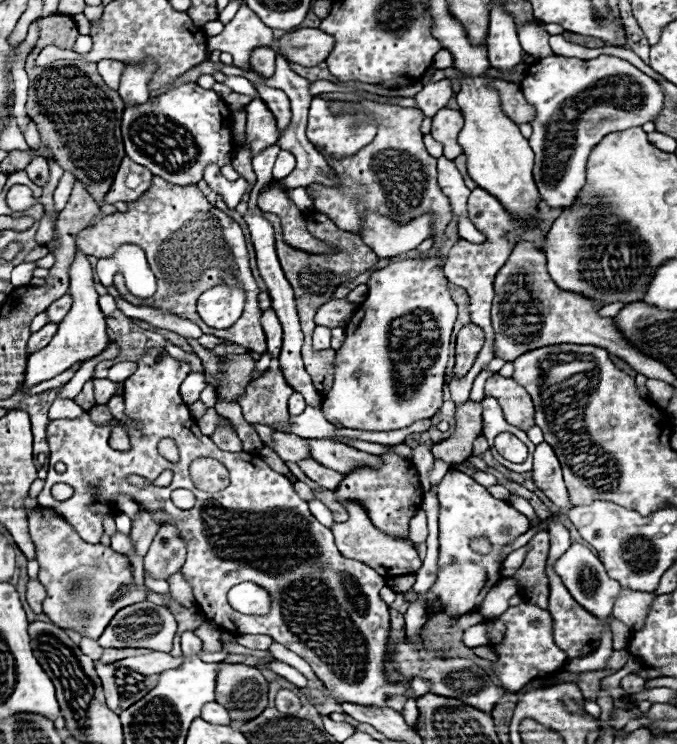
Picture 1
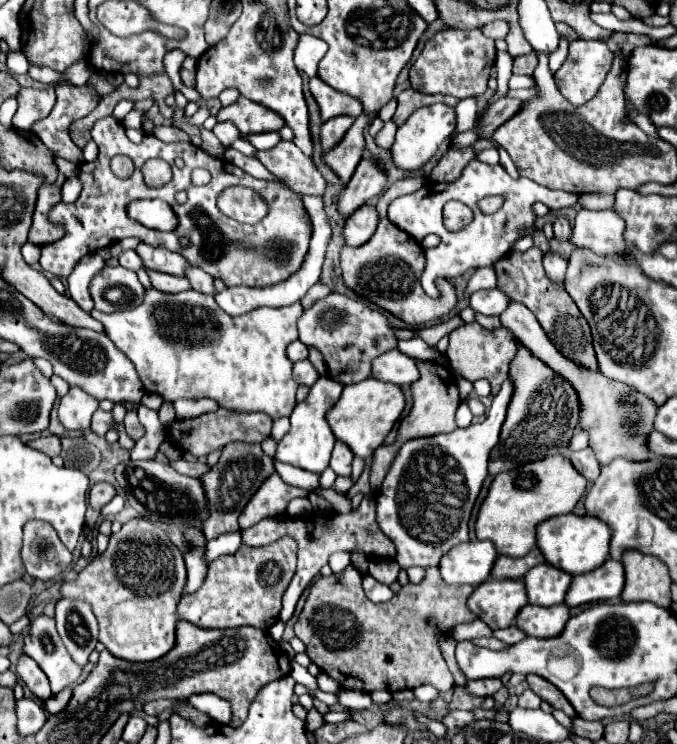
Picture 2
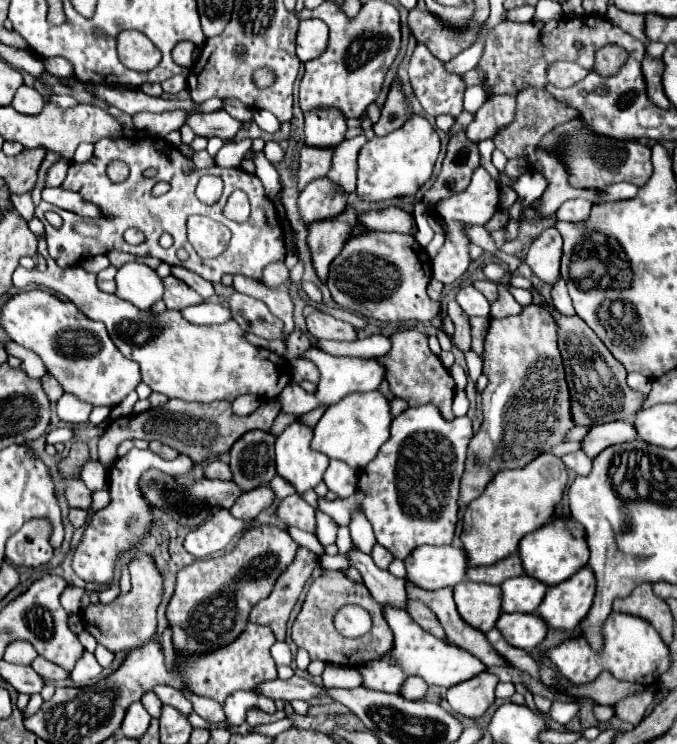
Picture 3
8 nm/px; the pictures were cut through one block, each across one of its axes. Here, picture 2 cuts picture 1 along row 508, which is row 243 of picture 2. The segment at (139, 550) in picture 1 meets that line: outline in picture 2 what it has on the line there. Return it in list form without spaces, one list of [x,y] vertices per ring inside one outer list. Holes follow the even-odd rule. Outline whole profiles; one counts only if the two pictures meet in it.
[[[140,242],[136,246],[136,252],[142,258],[144,266],[150,270],[158,270],[158,272],[174,274],[174,276],[184,276],[184,270],[188,266],[188,260],[184,260],[184,256],[180,256],[178,252],[170,252],[166,248],[154,248],[144,242]]]

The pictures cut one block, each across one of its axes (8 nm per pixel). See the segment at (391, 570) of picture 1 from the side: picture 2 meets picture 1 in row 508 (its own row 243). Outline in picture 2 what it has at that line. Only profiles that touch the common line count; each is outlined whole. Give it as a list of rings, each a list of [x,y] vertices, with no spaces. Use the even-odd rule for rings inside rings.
[[[374,206],[358,208],[344,226],[346,244],[352,244],[352,246],[366,244],[376,232],[376,224],[378,224],[378,212]]]

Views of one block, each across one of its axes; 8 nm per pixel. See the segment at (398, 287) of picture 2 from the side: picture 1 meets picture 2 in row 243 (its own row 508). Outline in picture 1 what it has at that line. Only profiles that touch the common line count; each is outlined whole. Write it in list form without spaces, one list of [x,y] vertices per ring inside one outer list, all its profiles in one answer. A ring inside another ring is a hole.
[[[386,452],[382,454],[382,458],[384,458],[384,468],[378,468],[378,470],[358,468],[352,474],[348,474],[344,482],[340,482],[340,486],[336,488],[336,498],[338,502],[344,502],[344,500],[362,502],[372,522],[380,530],[384,530],[386,534],[396,534],[398,538],[404,538],[406,542],[410,542],[408,522],[416,514],[422,502],[422,486],[418,480],[418,472],[412,466],[412,462],[408,462],[406,458],[400,458],[398,454]]]

